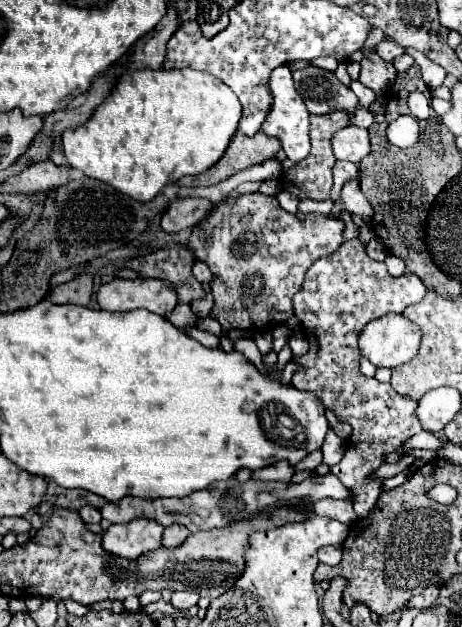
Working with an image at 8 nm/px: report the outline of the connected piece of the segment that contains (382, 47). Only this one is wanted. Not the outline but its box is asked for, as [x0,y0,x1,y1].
[376,39,406,61]

